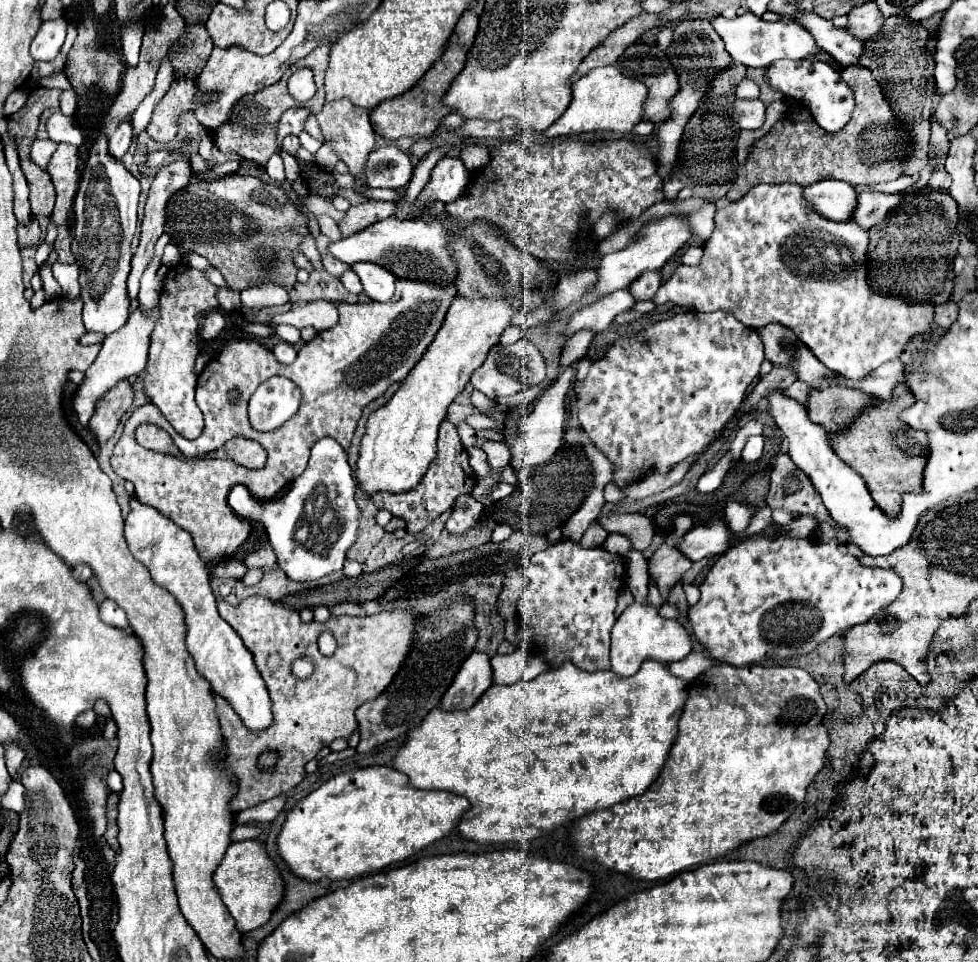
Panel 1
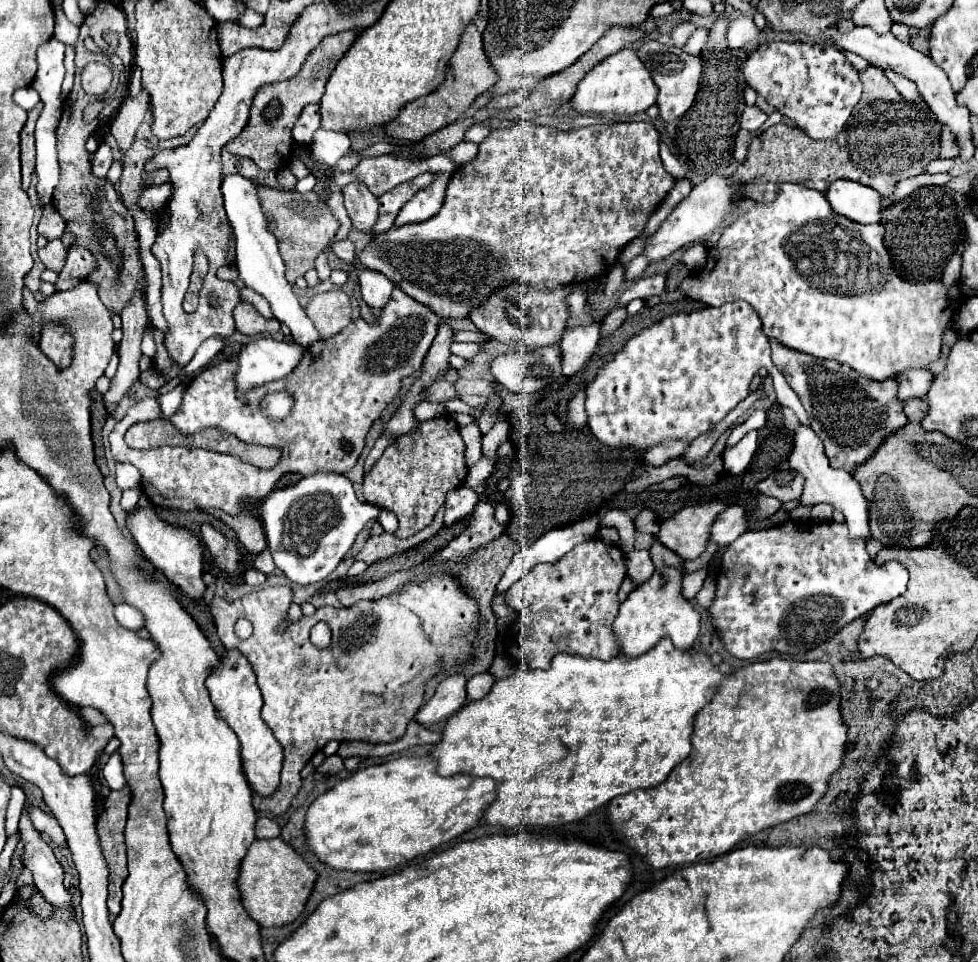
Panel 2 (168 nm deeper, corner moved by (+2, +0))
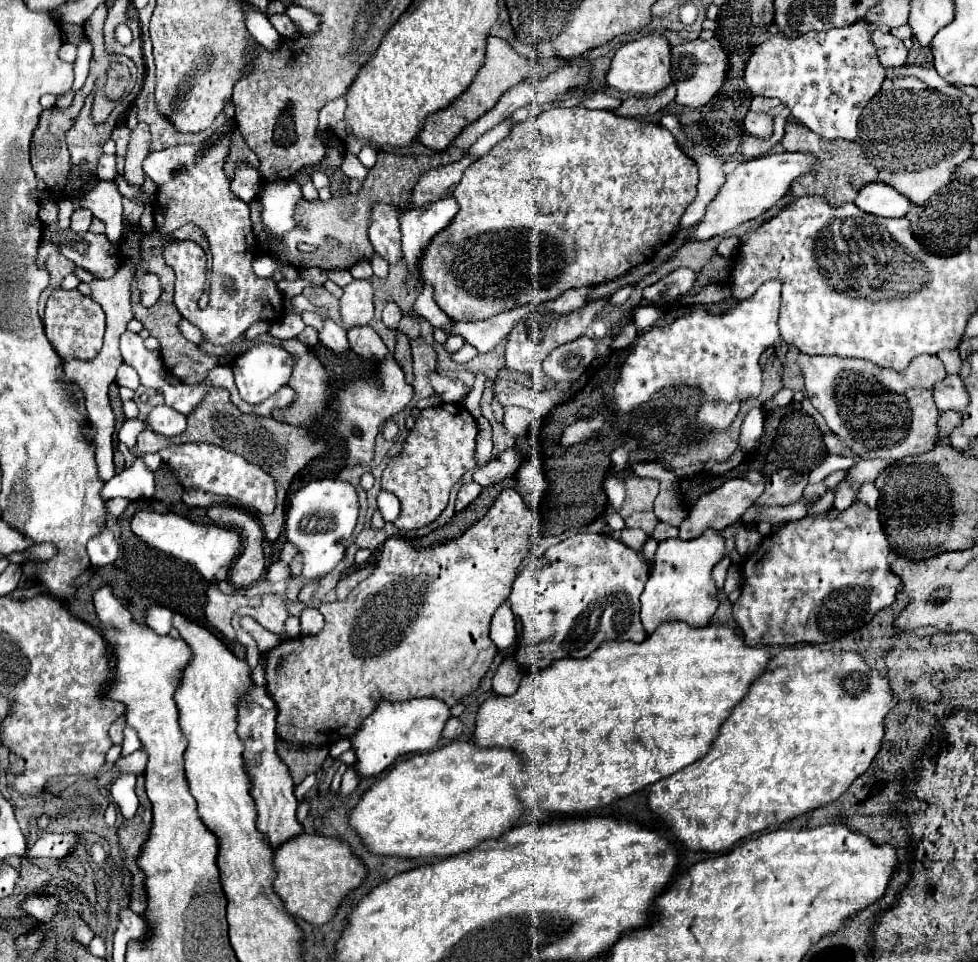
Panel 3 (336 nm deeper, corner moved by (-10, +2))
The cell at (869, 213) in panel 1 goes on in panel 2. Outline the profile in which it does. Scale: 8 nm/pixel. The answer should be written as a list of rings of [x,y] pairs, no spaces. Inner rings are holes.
[[[917,175],[917,177],[911,177],[911,179],[903,179],[903,181],[899,181],[895,185],[895,191],[885,201],[887,201],[887,205],[897,203],[897,201],[905,199],[907,195],[911,195],[919,187],[925,187],[925,185],[947,185],[949,179],[951,179],[949,175]]]

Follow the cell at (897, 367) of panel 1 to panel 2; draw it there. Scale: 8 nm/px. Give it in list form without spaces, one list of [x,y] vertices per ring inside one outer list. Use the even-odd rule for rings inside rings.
[[[911,367],[905,369],[901,373],[895,375],[899,387],[897,387],[897,399],[909,399],[909,397],[923,397],[927,393],[927,387],[933,379],[929,369],[921,369],[921,367]]]

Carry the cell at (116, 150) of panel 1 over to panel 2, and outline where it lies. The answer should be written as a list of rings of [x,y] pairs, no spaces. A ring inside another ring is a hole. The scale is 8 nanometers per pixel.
[[[101,143],[99,149],[93,155],[93,175],[105,177],[109,173],[109,167],[113,163],[113,149],[107,143]]]

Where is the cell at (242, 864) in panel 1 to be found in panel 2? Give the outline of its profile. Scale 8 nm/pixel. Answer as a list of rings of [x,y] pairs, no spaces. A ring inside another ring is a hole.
[[[281,837],[277,839],[255,839],[241,859],[237,887],[241,893],[241,903],[247,907],[245,911],[255,919],[261,927],[281,927],[295,921],[307,897],[311,895],[315,883],[315,871],[303,861],[303,857],[293,851]]]

